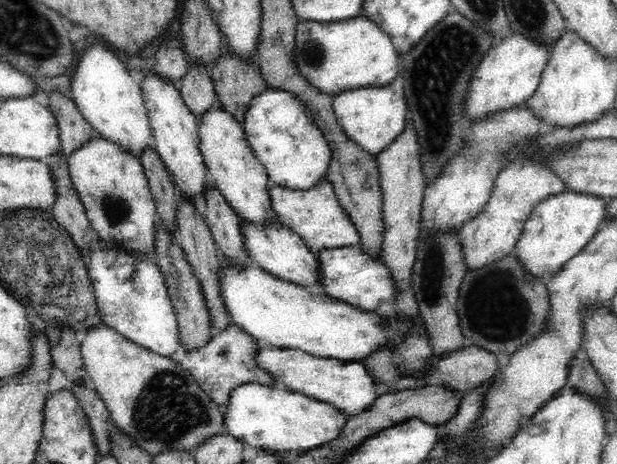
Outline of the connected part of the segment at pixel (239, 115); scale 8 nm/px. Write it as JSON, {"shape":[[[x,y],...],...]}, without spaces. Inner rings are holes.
{"shape":[[[227,51],[223,55],[218,54],[215,61],[210,63],[209,70],[211,78],[214,78],[216,98],[243,125],[249,102],[268,88],[265,78],[257,73],[257,67],[251,63],[241,63]]]}

